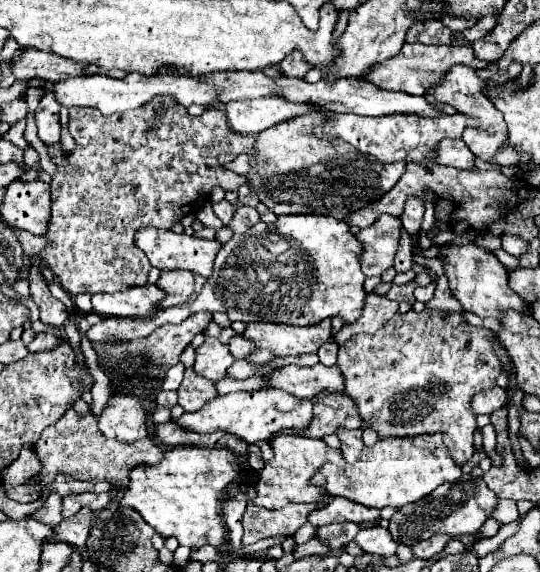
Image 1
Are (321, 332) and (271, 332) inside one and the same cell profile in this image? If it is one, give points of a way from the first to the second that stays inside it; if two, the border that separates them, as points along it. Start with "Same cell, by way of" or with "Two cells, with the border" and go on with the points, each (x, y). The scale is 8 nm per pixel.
Same cell, by way of (296, 331)

